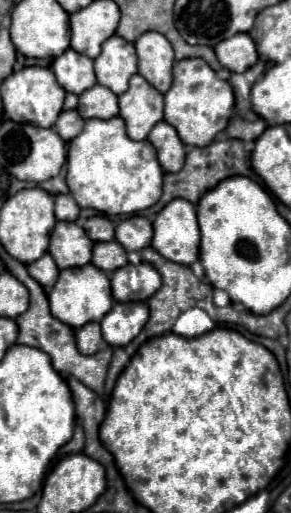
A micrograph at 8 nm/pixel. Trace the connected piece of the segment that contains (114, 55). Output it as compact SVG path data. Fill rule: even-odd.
M118 34L102 44L100 56L94 60L98 84L110 88L114 94L122 94L128 88L128 80L136 74L136 50L132 42L126 42Z

